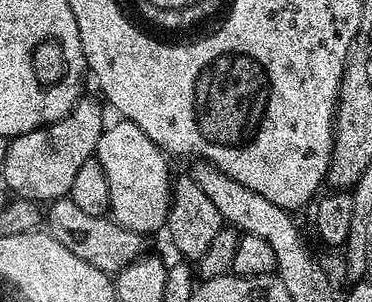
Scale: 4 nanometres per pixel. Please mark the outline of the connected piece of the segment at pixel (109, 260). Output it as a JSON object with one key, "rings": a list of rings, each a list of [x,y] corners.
{"rings":[[[67,197],[54,199],[48,204],[47,230],[60,243],[67,245],[67,249],[71,249],[75,257],[83,257],[83,261],[95,265],[95,269],[103,269],[110,273],[121,271],[140,259],[143,254],[143,236],[131,229],[123,229],[123,225],[119,225],[111,217],[91,217],[91,213],[83,213],[83,209],[79,209],[79,205],[75,205],[75,201]]]}

